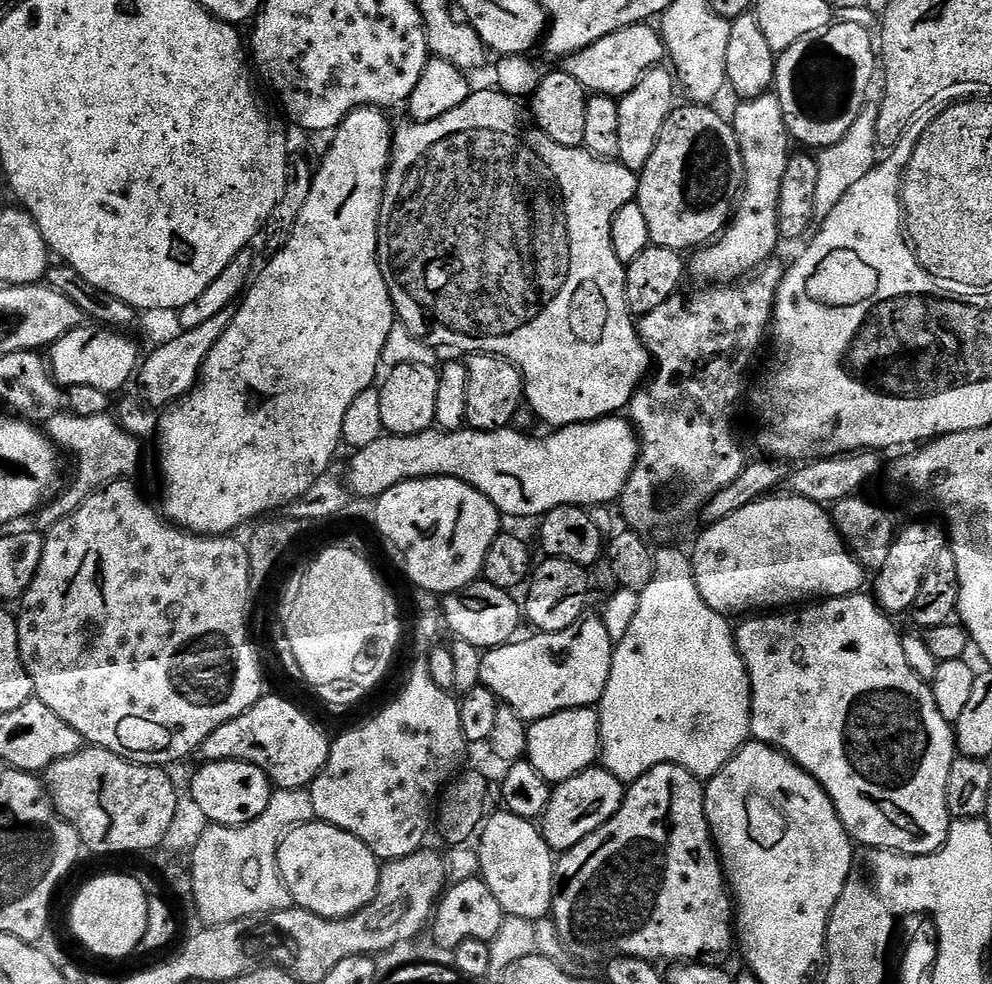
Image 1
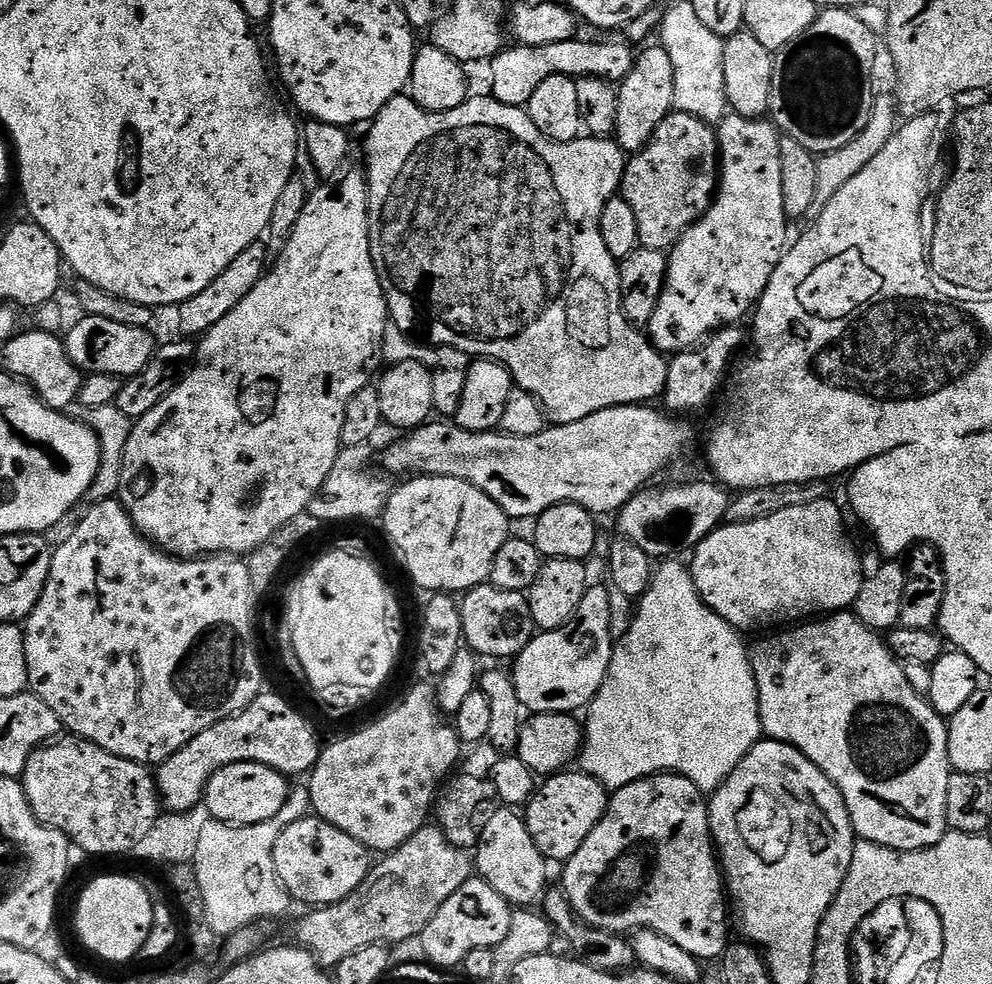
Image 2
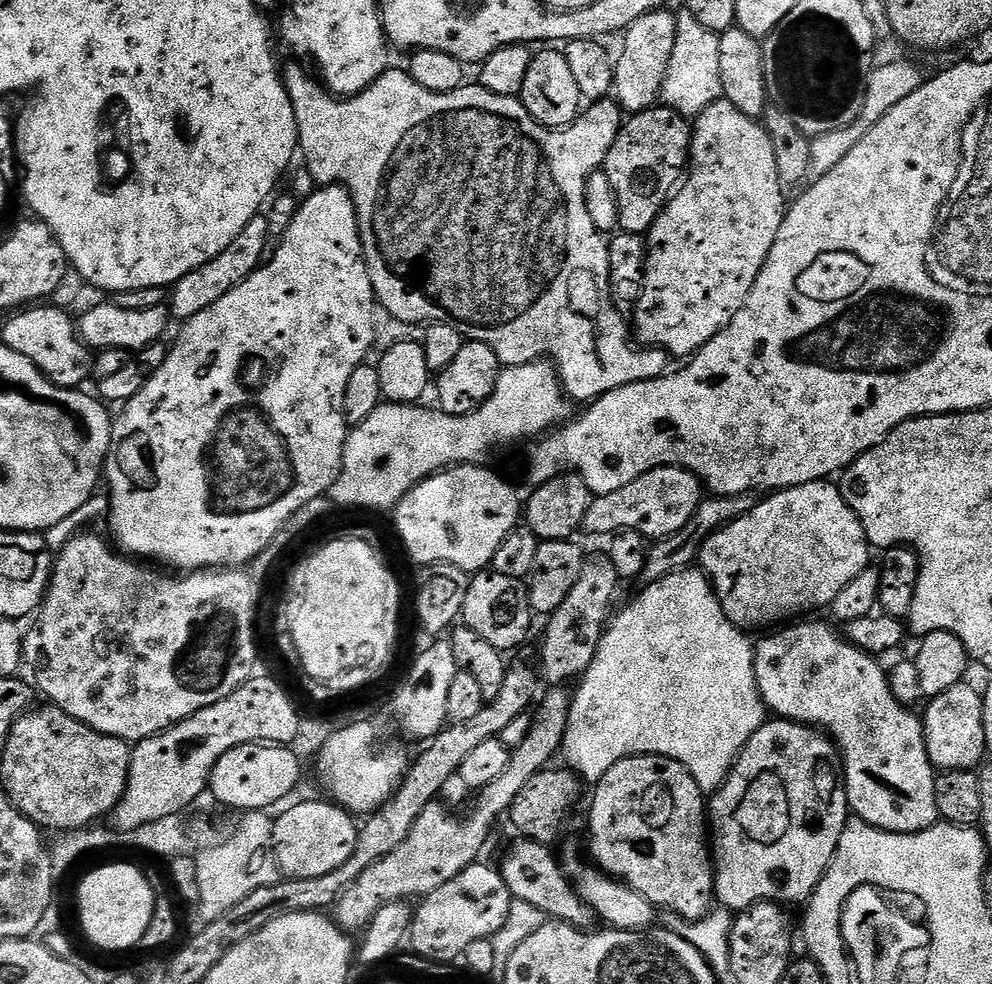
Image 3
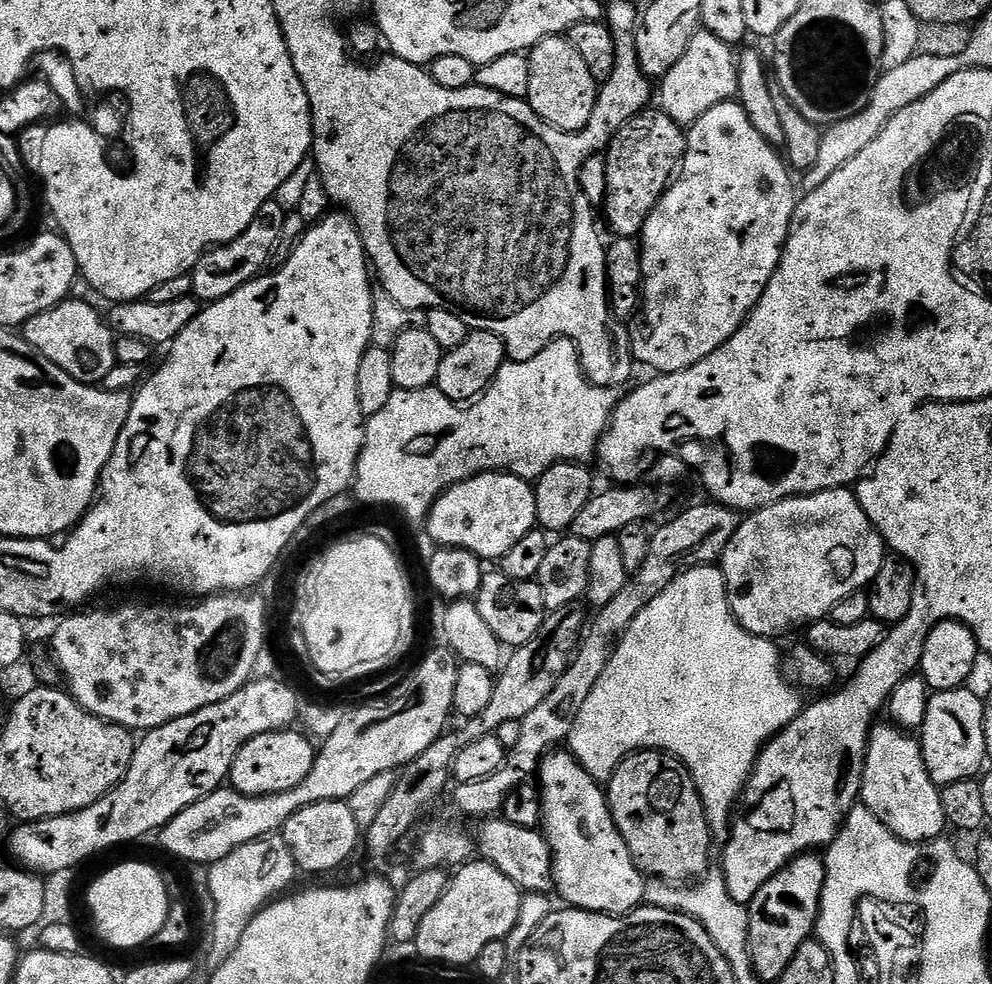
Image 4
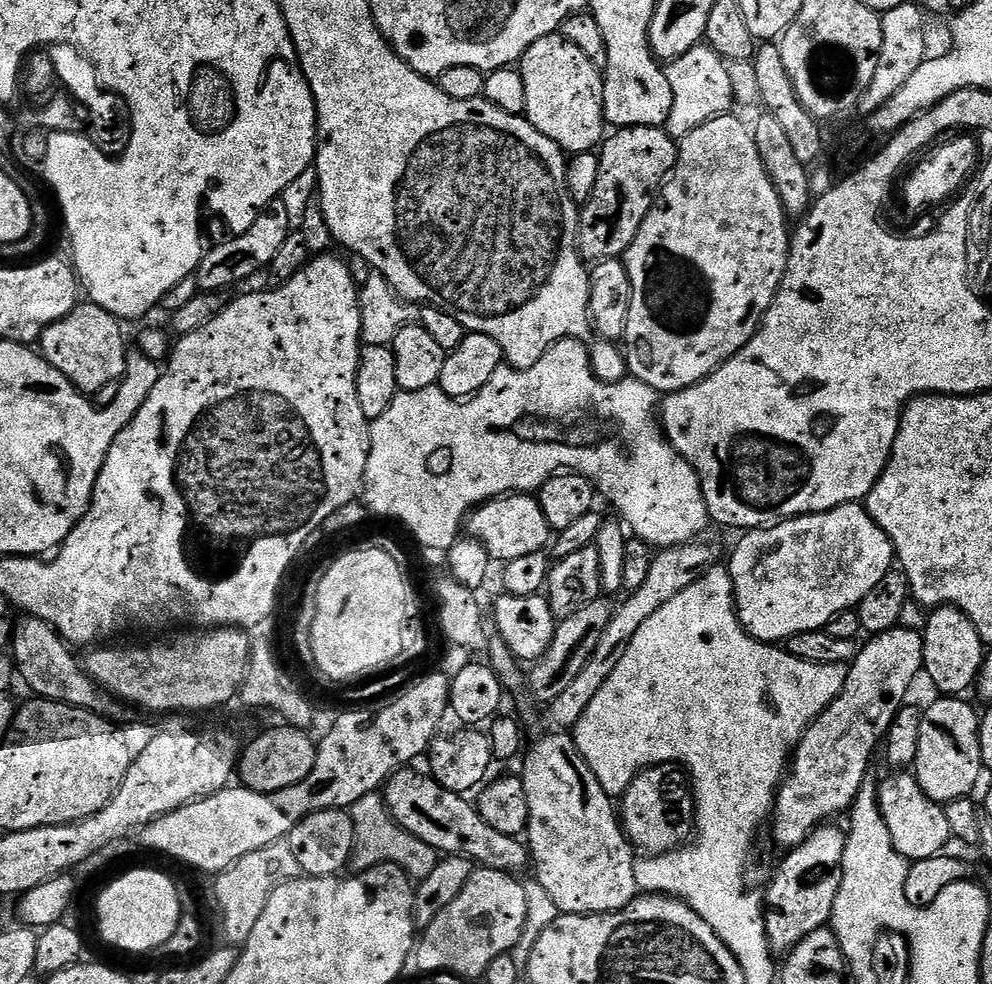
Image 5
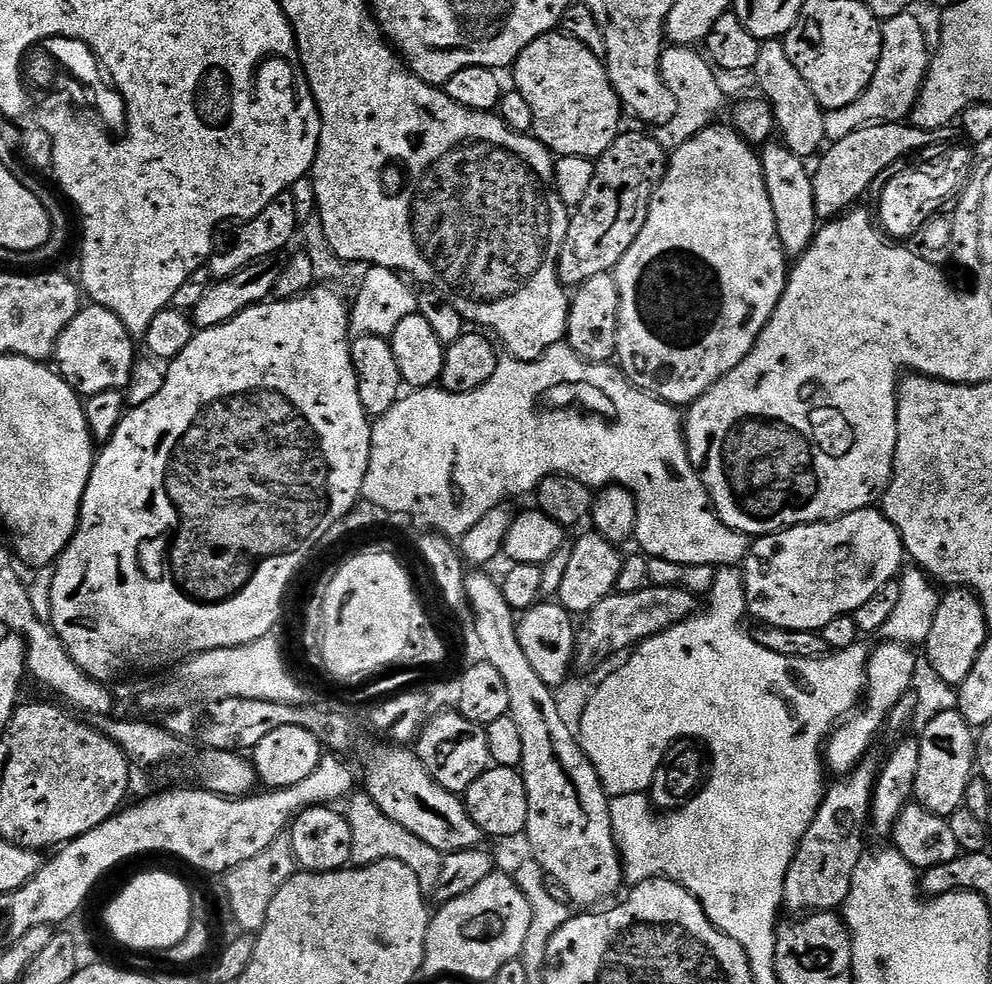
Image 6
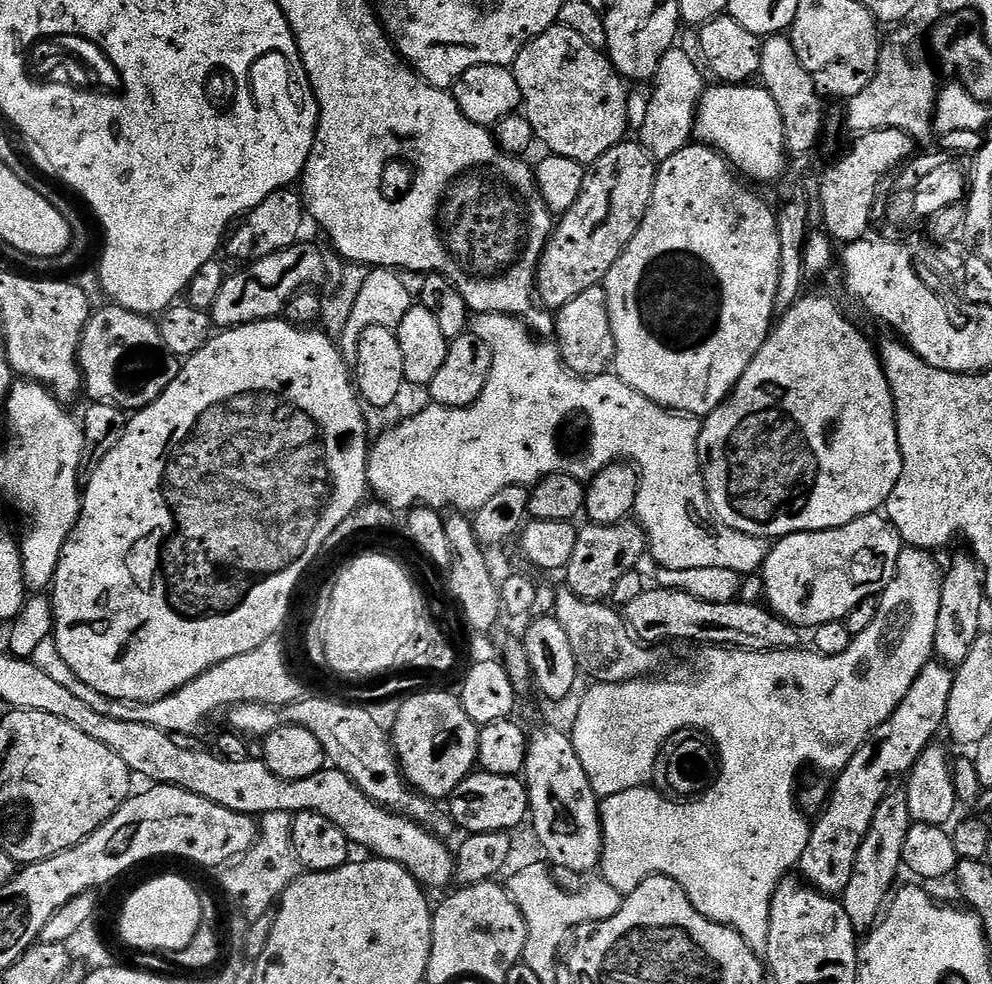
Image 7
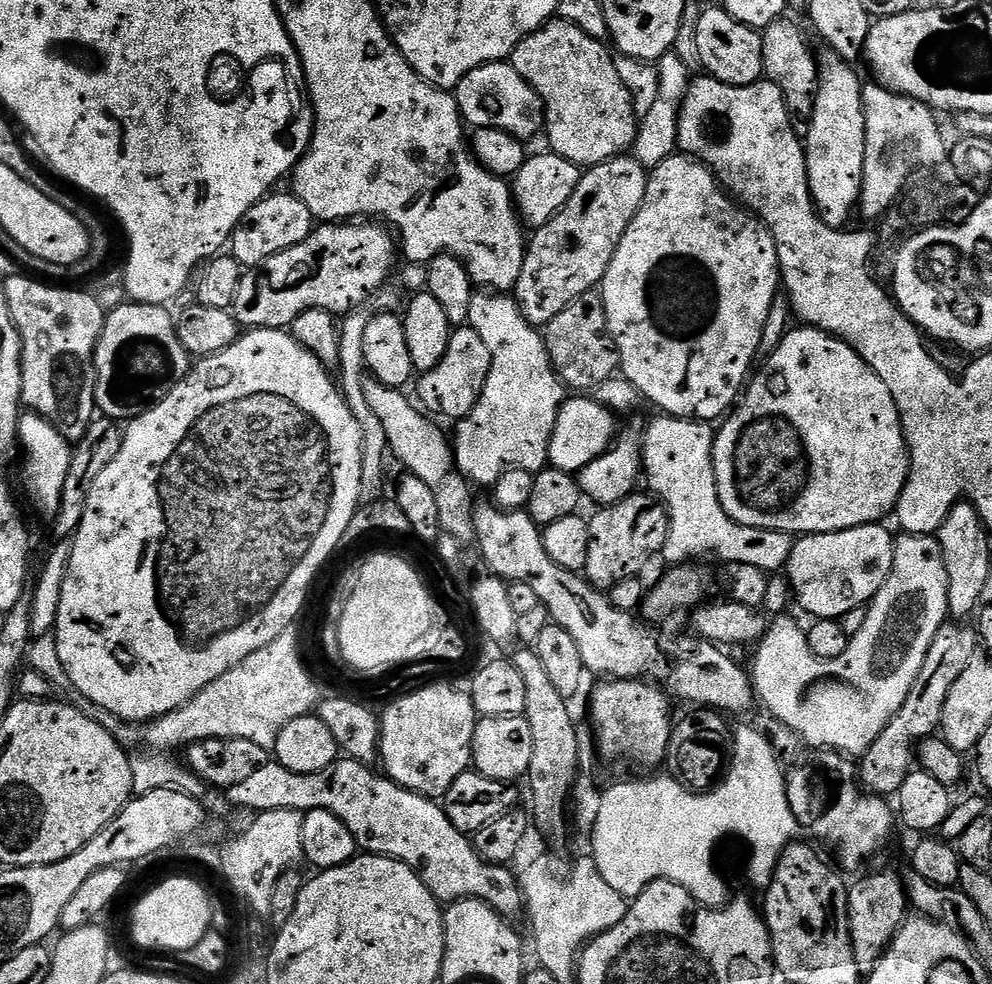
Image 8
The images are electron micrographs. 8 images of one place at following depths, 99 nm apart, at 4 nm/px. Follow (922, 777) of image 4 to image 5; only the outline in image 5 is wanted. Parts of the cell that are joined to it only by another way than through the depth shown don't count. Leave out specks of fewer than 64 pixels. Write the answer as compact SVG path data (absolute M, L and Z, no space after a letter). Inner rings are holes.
M900 770L880 788L878 807L886 822L886 830L890 830L890 838L894 842L894 850L911 862L925 860L941 855L947 844L953 843L950 822L944 813L943 804L935 804L918 786L915 775L908 770Z

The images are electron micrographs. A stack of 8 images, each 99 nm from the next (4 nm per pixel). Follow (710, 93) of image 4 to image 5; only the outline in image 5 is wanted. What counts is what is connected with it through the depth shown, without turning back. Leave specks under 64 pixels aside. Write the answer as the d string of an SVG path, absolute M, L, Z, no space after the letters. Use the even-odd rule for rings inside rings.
M704 42L686 50L686 54L667 65L670 90L674 90L674 106L666 127L673 140L679 142L686 138L686 134L690 134L690 130L698 130L698 126L733 111L732 99L736 96L736 88L732 85L728 68L724 59Z

